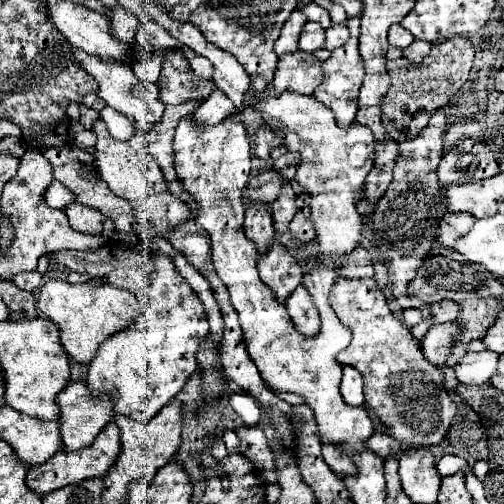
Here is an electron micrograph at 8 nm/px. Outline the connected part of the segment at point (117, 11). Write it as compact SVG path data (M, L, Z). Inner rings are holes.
M115 5L111 9L109 25L111 25L113 39L117 39L119 43L133 43L137 35L139 19L133 19L133 15L125 15L125 11L121 11L121 7Z

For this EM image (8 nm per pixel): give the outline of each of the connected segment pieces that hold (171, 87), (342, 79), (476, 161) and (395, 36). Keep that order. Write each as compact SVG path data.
M165 49L157 87L159 87L159 99L165 105L179 105L187 101L207 99L213 93L215 83L199 81L197 75L189 69L189 63L181 51Z
M361 15L347 19L347 27L349 27L349 39L345 45L341 45L339 49L335 49L331 53L331 57L323 63L323 81L321 85L313 91L313 97L317 101L321 101L325 107L329 107L335 117L337 123L341 123L341 127L349 127L355 121L355 113L357 113L357 95L359 95L359 87L363 83L363 63L361 63L361 56L359 54L359 21Z
M465 139L461 145L453 147L447 155L443 155L439 163L439 183L465 183L487 179L499 173L499 165L495 155L487 149L485 143L475 143Z
M393 25L389 29L389 45L397 45L401 49L409 47L413 43L413 35L409 35L409 31L405 31L405 27L401 25Z

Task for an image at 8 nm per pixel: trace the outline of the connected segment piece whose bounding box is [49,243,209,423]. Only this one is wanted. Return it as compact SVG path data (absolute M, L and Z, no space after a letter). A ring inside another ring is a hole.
M105 243L93 251L55 251L49 253L61 267L91 275L113 287L123 287L133 293L141 305L141 317L125 331L119 331L109 341L101 343L95 359L89 363L87 385L93 395L109 395L113 415L125 415L139 423L149 423L187 383L197 369L197 347L209 333L203 303L195 293L185 295L185 279L167 255L143 257L137 251L121 249Z

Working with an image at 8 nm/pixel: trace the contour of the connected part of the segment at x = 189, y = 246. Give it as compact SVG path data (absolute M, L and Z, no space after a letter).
M193 219L165 235L165 239L187 257L189 263L193 263L195 269L213 269L211 261L211 245L209 245L209 235L201 231Z

